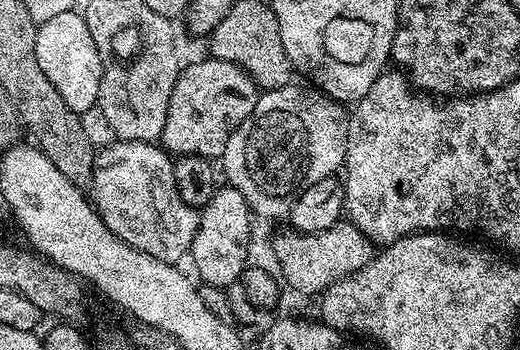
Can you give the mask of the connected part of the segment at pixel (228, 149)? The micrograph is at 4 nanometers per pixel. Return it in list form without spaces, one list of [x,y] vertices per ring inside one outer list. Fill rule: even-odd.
[[[312,86],[262,90],[255,109],[231,133],[220,157],[228,186],[239,189],[254,216],[284,220],[291,205],[315,181],[337,175],[345,166],[347,111],[336,99]]]

